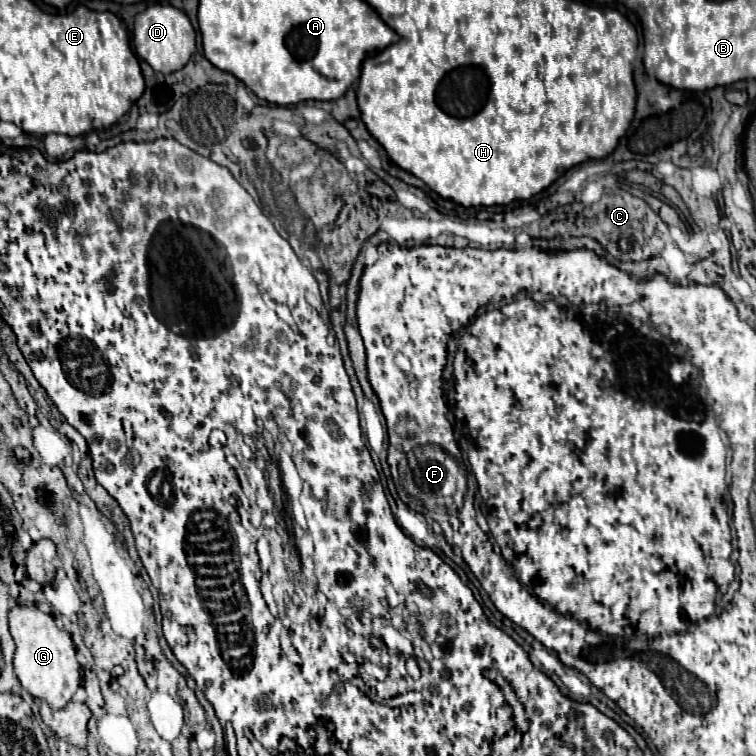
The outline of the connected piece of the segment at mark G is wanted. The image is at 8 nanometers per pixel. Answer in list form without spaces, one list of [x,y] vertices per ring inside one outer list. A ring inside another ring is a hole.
[[[17,604],[9,610],[9,630],[15,640],[15,674],[21,686],[35,698],[45,700],[53,710],[63,708],[81,684],[81,666],[75,658],[71,634],[57,628],[51,614],[41,612],[37,606]]]

